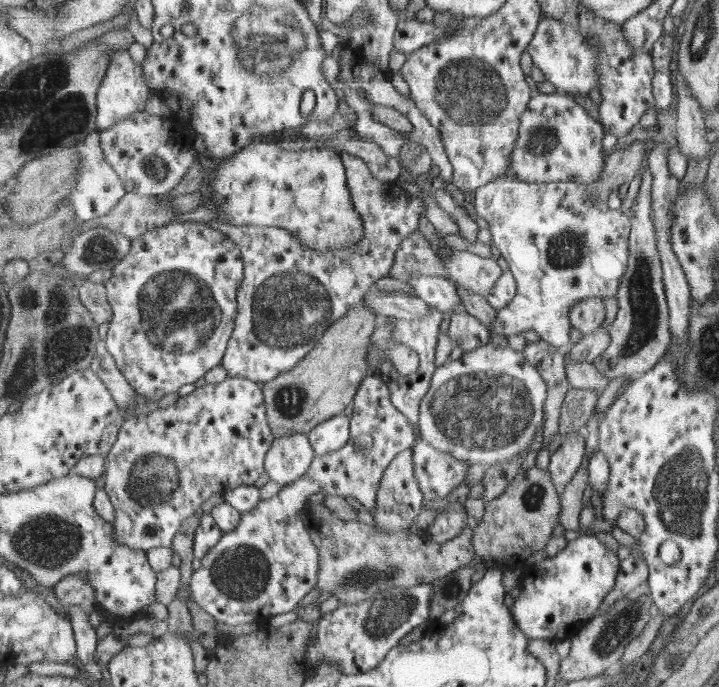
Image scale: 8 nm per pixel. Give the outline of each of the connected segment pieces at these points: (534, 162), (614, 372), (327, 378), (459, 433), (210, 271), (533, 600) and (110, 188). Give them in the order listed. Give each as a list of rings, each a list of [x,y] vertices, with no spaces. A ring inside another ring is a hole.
[[[555,90],[532,96],[528,110],[521,116],[520,135],[509,174],[528,183],[577,181],[597,183],[605,171],[607,156],[603,156],[604,124],[589,114],[575,98]]]
[[[645,165],[639,171],[641,183],[633,214],[629,218],[629,268],[621,279],[617,294],[619,309],[616,318],[609,326],[611,344],[594,361],[597,368],[611,378],[625,375],[635,377],[651,370],[672,346],[672,331],[669,328],[671,313],[664,285],[664,264],[656,241],[653,219],[652,187],[655,178]]]
[[[367,302],[355,304],[347,315],[325,331],[317,346],[293,370],[262,384],[268,420],[276,439],[302,433],[308,436],[319,424],[343,414],[370,374],[369,346],[380,320]]]
[[[487,343],[474,351],[467,351],[457,359],[449,359],[443,366],[437,367],[435,375],[433,375],[433,382],[427,394],[420,405],[420,420],[418,428],[420,436],[423,437],[428,443],[431,443],[434,448],[440,449],[443,452],[450,453],[458,460],[469,460],[472,464],[480,463],[485,469],[492,468],[493,466],[505,466],[509,460],[515,460],[517,456],[524,452],[529,452],[533,443],[533,437],[536,436],[536,431],[543,428],[545,425],[545,403],[548,396],[548,387],[545,378],[529,363],[523,356],[523,351],[515,351],[509,346],[495,346],[495,344]]]
[[[201,220],[173,221],[173,223],[147,231],[143,236],[134,239],[131,252],[112,269],[112,272],[110,279],[105,283],[107,298],[109,298],[114,310],[113,320],[111,320],[106,334],[106,347],[116,359],[119,370],[126,376],[139,395],[144,395],[151,401],[157,401],[167,394],[177,393],[177,390],[185,384],[193,384],[197,380],[205,378],[209,371],[222,364],[228,350],[229,340],[236,327],[238,292],[245,280],[243,252],[229,235],[225,235],[223,231],[219,231]]]
[[[583,535],[572,541],[555,557],[542,560],[537,572],[527,576],[513,605],[513,618],[531,639],[555,642],[572,639],[601,608],[609,591],[617,586],[621,561],[617,550],[608,549],[599,538]]]
[[[100,130],[87,135],[81,141],[81,144],[79,144],[79,154],[81,154],[83,162],[89,160],[90,168],[87,173],[82,174],[81,181],[74,186],[70,194],[62,201],[62,204],[68,201],[79,221],[87,222],[88,220],[107,216],[112,211],[112,208],[116,207],[117,203],[124,199],[127,192],[124,181],[116,174],[116,170],[113,169],[111,164],[108,164],[107,158],[105,158],[105,152],[101,146]]]

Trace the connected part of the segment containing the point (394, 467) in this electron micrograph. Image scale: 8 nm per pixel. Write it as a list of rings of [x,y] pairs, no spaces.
[[[409,449],[398,455],[388,467],[388,471],[384,473],[381,488],[377,491],[375,509],[369,510],[375,518],[374,528],[387,535],[395,535],[398,531],[407,529],[416,522],[417,516],[421,514],[423,500],[425,500],[425,494],[421,492],[419,482],[415,478],[413,452]]]

